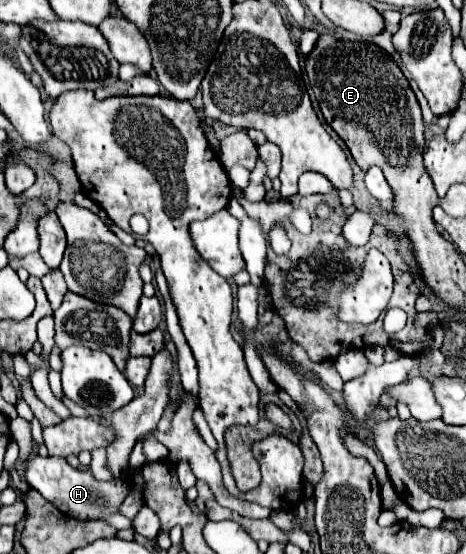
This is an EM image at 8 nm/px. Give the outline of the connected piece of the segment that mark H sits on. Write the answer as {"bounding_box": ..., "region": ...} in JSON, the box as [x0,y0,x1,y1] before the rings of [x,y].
{"bounding_box":[24,453,130,519],"region":[[[32,453],[30,459],[26,461],[24,479],[44,499],[48,499],[60,511],[64,511],[66,515],[72,515],[76,519],[104,519],[104,515],[118,511],[118,505],[130,493],[128,483],[122,479],[114,479],[114,481],[106,481],[106,483],[96,481],[92,477],[92,473],[70,467],[64,457],[42,457],[38,453]]]}

